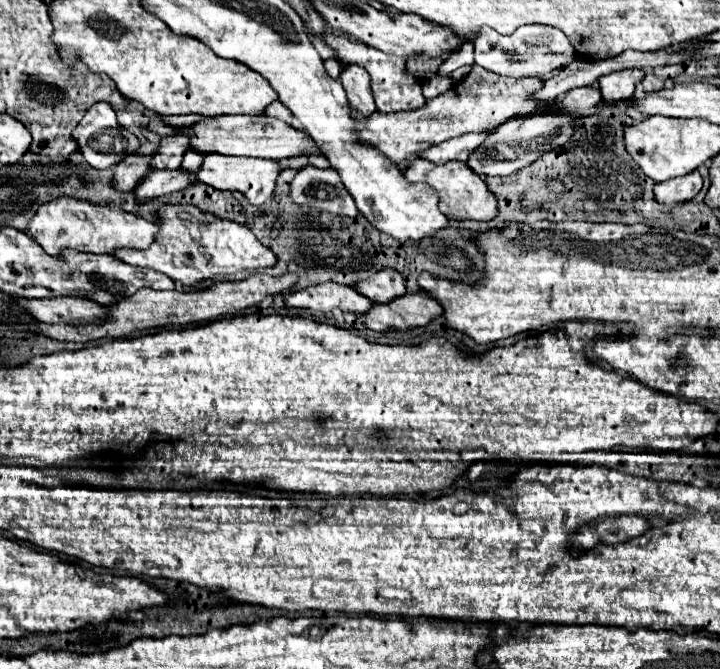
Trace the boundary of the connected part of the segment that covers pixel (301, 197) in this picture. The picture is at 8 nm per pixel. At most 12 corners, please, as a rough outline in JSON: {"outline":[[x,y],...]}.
{"outline":[[299,169],[291,197],[357,217],[355,201],[333,169]]}

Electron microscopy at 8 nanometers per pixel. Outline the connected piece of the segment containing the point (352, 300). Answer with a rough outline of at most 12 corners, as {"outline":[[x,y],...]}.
{"outline":[[321,283],[287,293],[289,307],[363,315],[373,307],[353,287]]}

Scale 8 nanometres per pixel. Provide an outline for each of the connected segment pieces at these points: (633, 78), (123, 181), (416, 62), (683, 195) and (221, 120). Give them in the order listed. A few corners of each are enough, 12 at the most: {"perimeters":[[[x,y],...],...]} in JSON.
{"perimeters":[[[623,69],[599,79],[603,101],[631,99],[643,69]],[[127,155],[115,165],[111,187],[131,191],[147,175],[147,155]],[[411,57],[405,71],[425,81],[435,77],[443,61]],[[699,171],[655,185],[655,201],[675,207],[701,191]],[[207,117],[187,127],[151,119],[157,135],[187,135],[197,153],[261,159],[321,155],[273,117]]]}

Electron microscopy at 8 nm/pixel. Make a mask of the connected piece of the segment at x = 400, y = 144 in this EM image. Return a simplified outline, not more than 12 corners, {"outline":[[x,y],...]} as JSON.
{"outline":[[483,67],[423,109],[357,121],[391,161],[515,117],[569,113]]}

